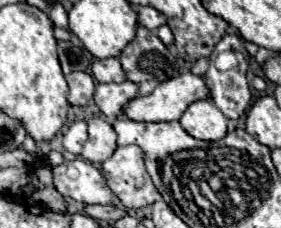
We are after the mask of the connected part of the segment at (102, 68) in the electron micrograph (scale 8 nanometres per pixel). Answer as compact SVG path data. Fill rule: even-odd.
M106 58L106 60L94 60L92 62L92 74L96 82L124 82L124 70L118 62L118 58Z

